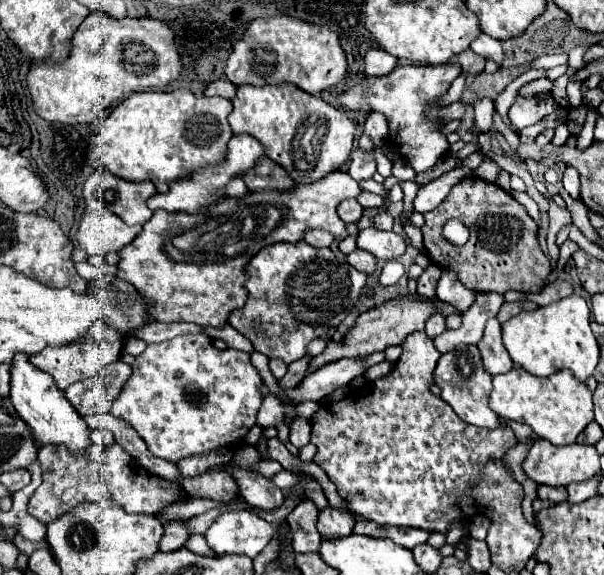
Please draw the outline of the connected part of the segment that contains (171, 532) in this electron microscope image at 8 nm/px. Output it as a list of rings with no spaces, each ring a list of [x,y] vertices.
[[[171,521],[167,527],[165,527],[165,533],[163,533],[163,539],[159,543],[159,551],[177,551],[181,547],[185,547],[187,539],[191,537],[191,531],[187,527],[187,521]]]

